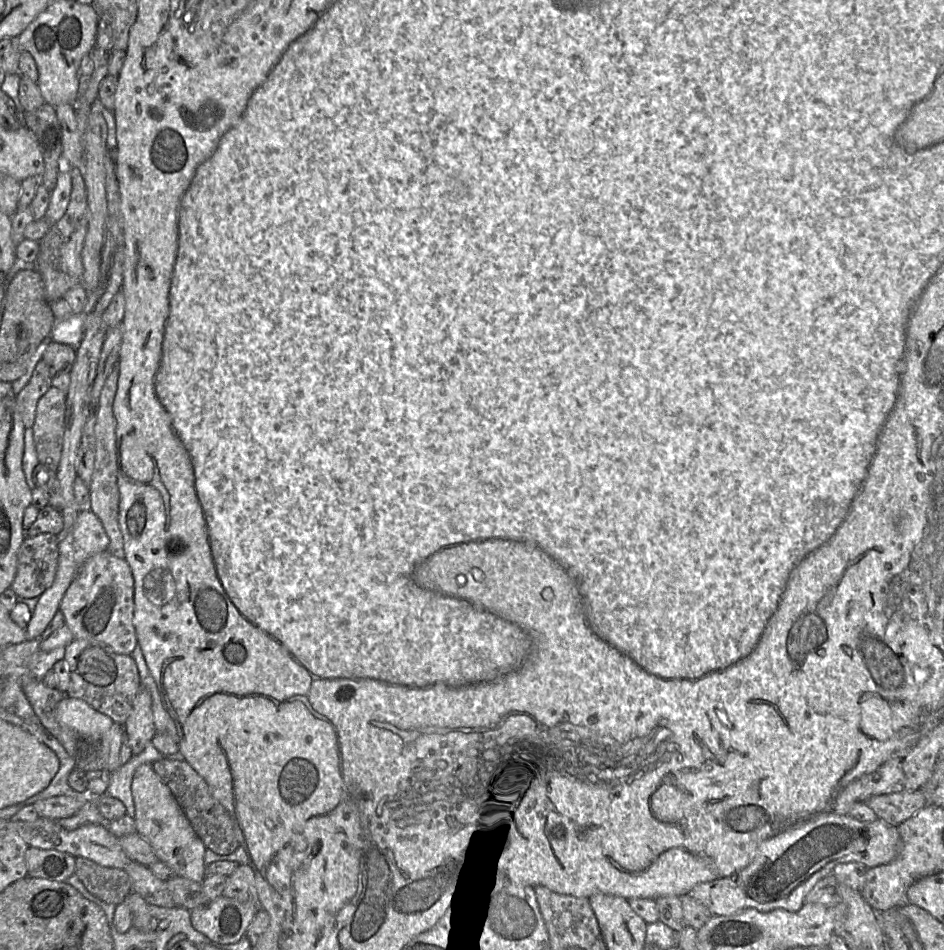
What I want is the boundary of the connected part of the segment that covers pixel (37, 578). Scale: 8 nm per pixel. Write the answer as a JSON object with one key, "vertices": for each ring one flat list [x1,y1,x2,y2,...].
{"vertices":[[42,533,24,537,11,589,17,597,39,597,54,582,59,558,59,536]]}

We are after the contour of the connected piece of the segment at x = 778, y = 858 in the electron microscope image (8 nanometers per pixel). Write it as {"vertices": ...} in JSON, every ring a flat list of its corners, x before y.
{"vertices":[[822,813,765,840,758,847,751,862,735,875,700,883,687,895,705,905,713,916,733,915,745,909,756,909,760,912,784,909,796,912,804,905,808,893,820,880,830,875,836,865,860,863,872,868,889,863,898,855,899,850,900,835,897,826,879,818,869,823,858,821,850,815]]}

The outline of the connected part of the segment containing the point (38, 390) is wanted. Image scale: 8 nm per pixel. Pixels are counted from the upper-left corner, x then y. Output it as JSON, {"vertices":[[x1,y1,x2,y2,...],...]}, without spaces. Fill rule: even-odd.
{"vertices":[[40,361,23,389,14,396,16,408,25,428,32,428,40,398,52,386,52,374,44,361]]}

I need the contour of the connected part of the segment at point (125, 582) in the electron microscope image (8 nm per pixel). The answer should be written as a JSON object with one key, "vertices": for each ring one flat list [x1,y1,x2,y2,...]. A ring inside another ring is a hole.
{"vertices":[[103,551,89,557,81,566,77,576,66,590,59,611,62,612,65,624,71,630,74,639,91,639,105,644,115,653,131,655,138,645,134,614,134,578,128,562,124,558]]}

